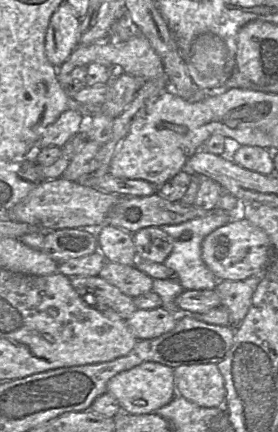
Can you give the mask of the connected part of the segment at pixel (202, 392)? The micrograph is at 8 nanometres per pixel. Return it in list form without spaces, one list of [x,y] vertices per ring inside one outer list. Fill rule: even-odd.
[[[190,364],[173,369],[177,394],[200,407],[223,408],[224,378],[217,364]]]

